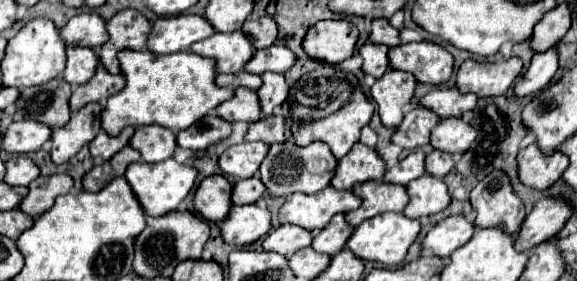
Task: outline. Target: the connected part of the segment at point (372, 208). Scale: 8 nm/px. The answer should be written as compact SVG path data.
M363 182L353 186L353 194L361 198L361 206L345 214L349 226L359 226L363 220L383 212L401 212L407 206L405 186L385 182Z

